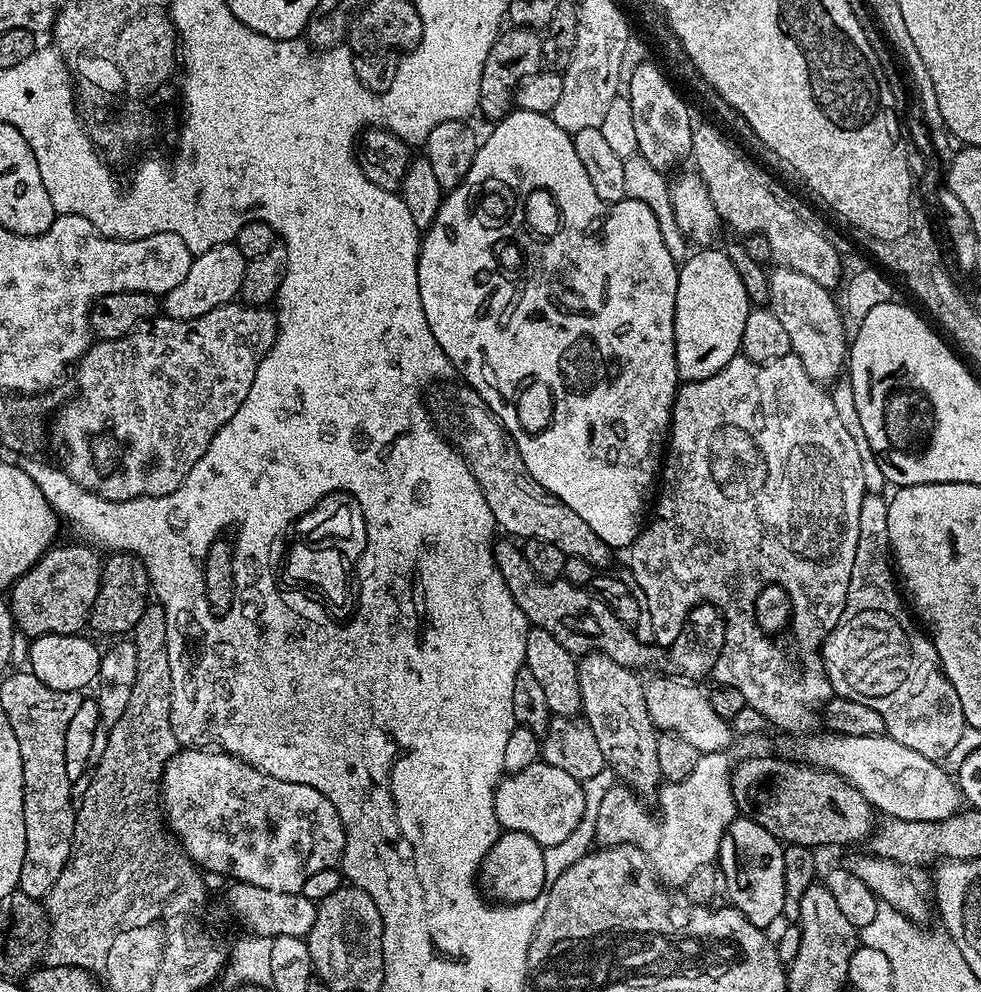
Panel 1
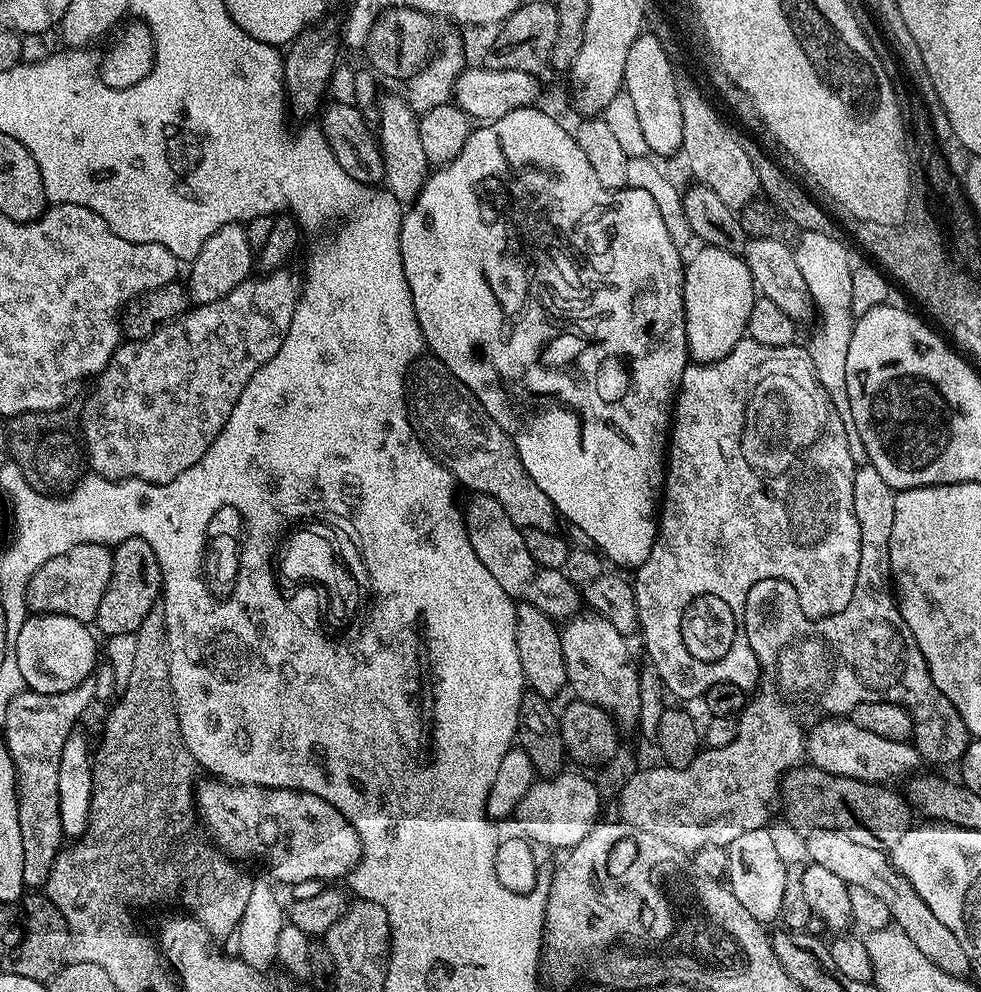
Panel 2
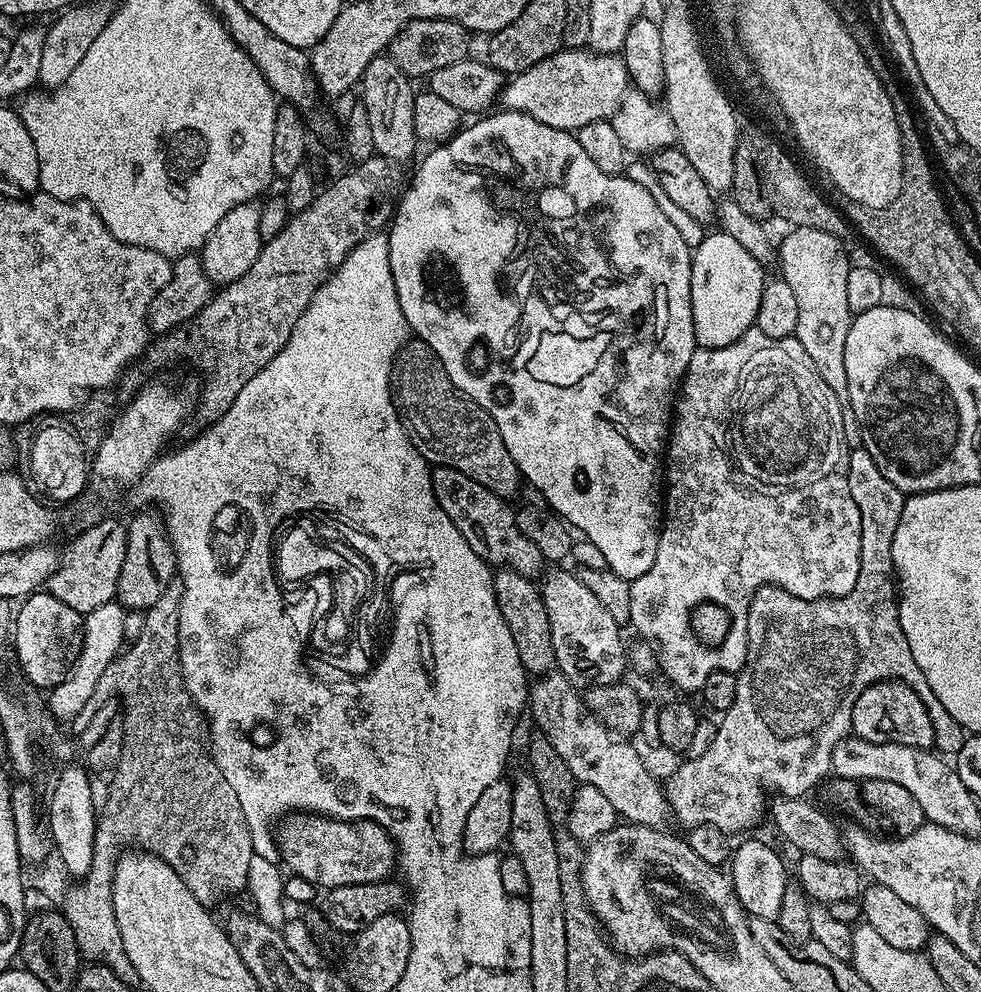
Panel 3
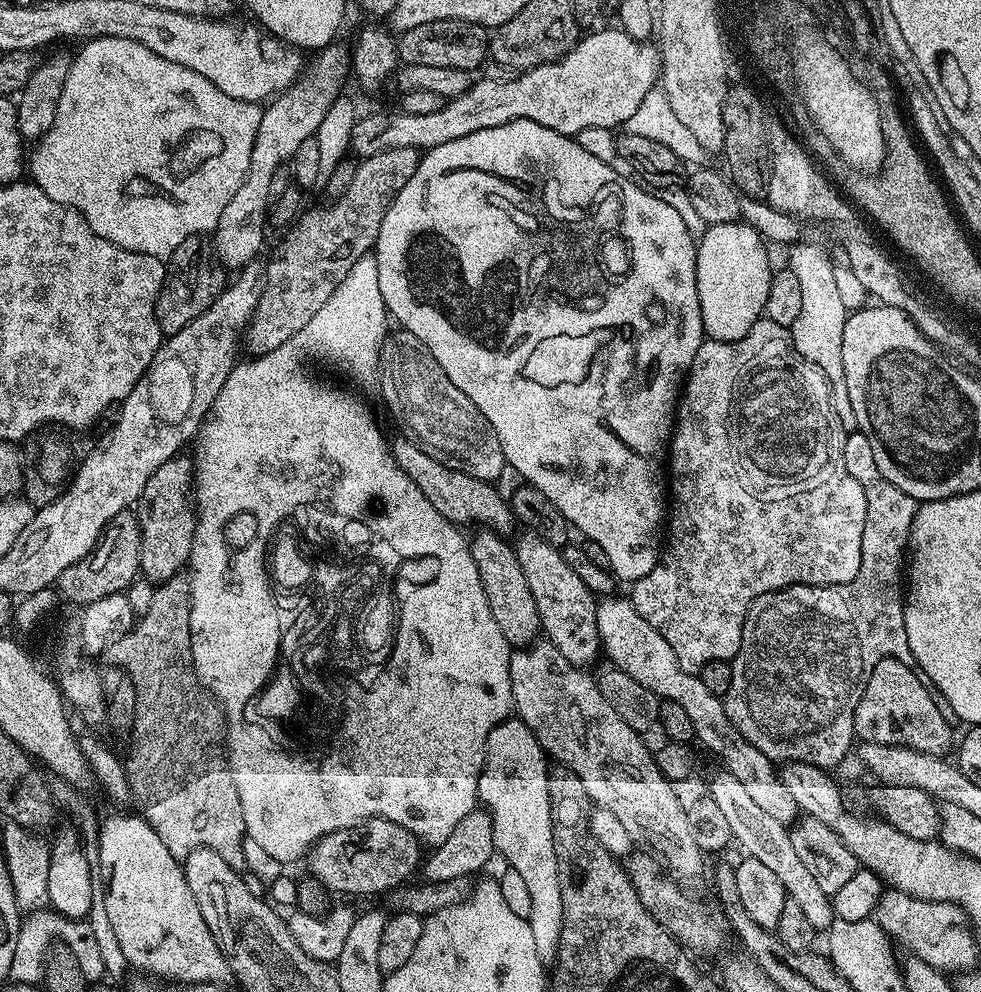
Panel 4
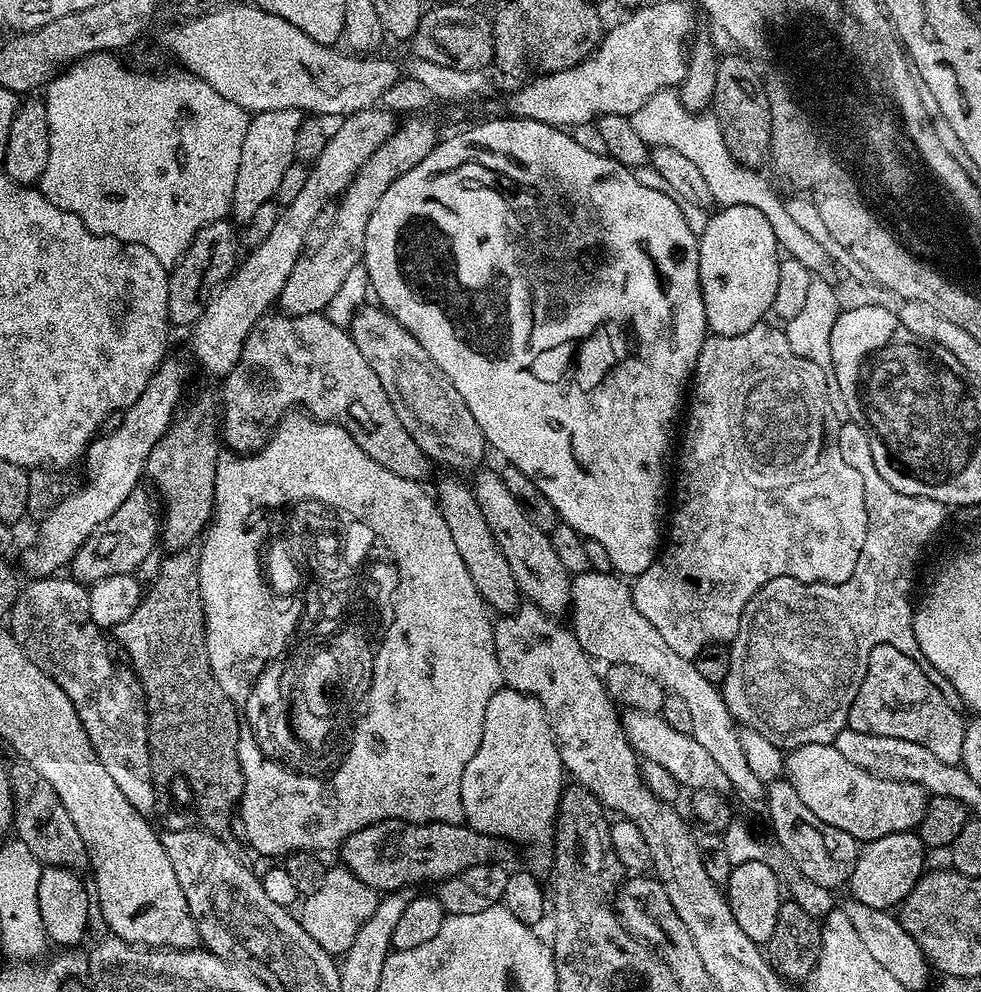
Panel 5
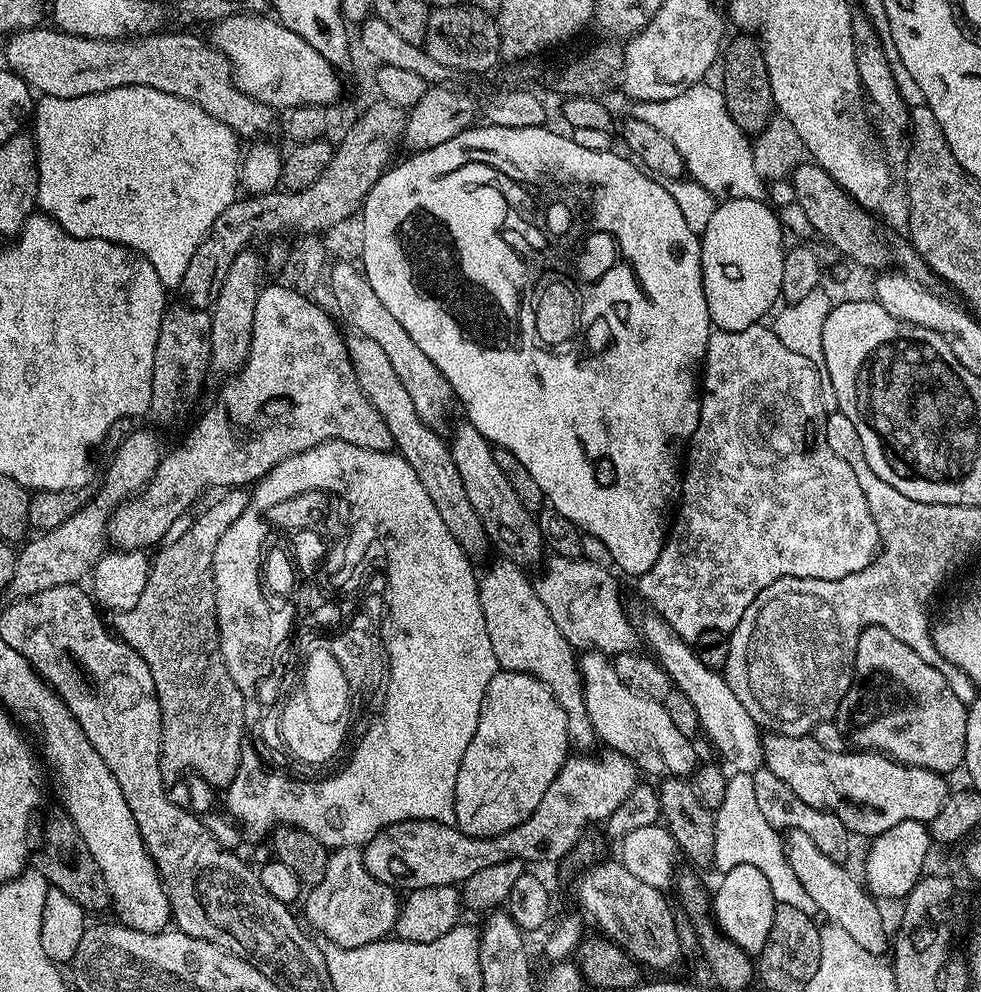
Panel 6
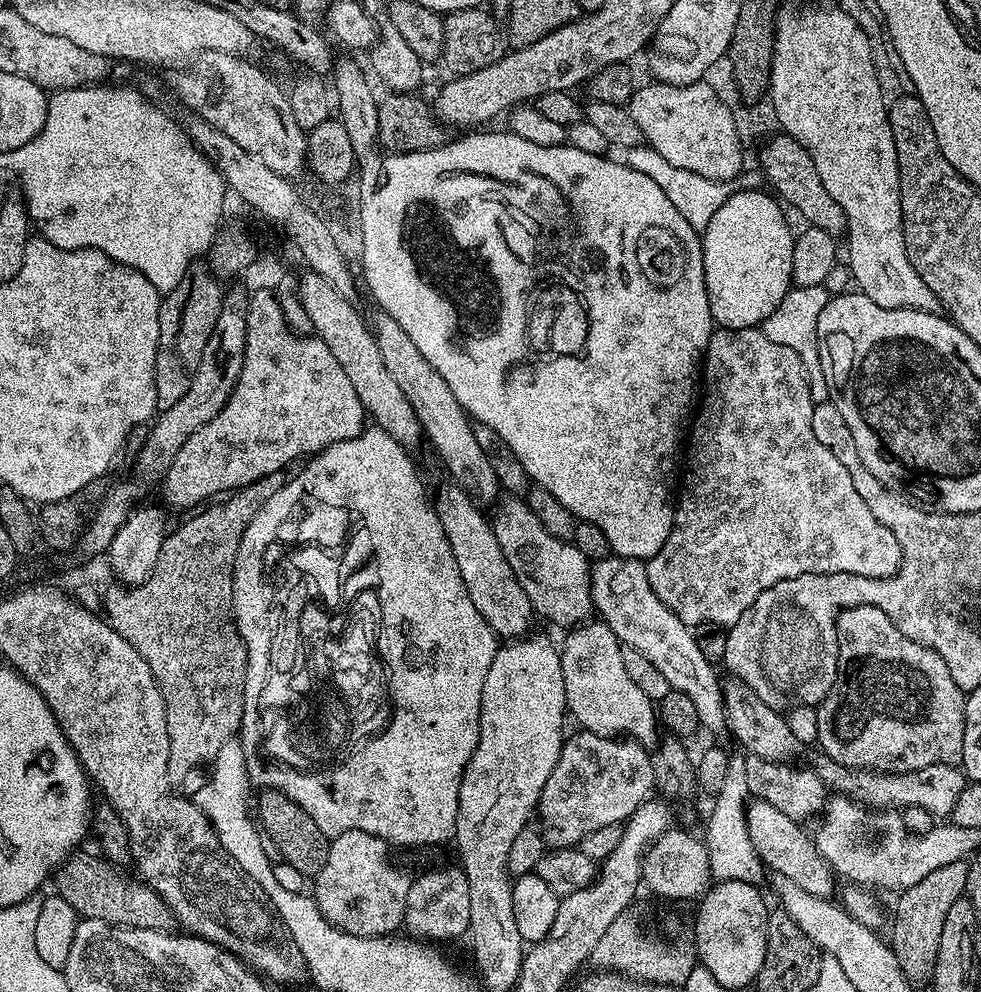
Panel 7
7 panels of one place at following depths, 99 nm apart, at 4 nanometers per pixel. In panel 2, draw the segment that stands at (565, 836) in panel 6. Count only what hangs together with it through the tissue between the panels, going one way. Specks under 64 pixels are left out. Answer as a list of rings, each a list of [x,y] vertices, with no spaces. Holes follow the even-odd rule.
[[[208,778],[205,784],[195,785],[194,799],[201,825],[221,852],[241,861],[261,860],[285,886],[311,880],[343,881],[364,854],[352,823],[337,808],[330,806],[326,798],[313,792],[302,792],[298,788],[259,788]]]

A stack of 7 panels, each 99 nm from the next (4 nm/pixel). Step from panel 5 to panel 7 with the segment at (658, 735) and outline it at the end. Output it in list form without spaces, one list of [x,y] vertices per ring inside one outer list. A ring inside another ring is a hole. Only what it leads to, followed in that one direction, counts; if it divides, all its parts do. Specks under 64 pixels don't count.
[[[585,622],[573,627],[560,648],[562,678],[566,686],[567,711],[585,732],[635,740],[637,744],[657,743],[658,712],[654,702],[634,686],[622,662],[622,645],[602,622]]]

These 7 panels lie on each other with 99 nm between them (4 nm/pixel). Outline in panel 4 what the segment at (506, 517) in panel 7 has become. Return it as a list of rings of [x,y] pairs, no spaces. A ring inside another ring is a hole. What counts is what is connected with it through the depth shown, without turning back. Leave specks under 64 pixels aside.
[[[613,594],[601,599],[596,606],[596,617],[598,618],[598,634],[600,635],[600,646],[605,657],[609,656],[611,667],[617,668],[619,672],[630,674],[634,682],[642,682],[646,690],[650,690],[661,701],[673,700],[690,714],[690,722],[694,725],[694,737],[704,748],[709,748],[714,755],[720,756],[723,767],[734,778],[738,778],[748,797],[761,808],[764,813],[771,814],[776,821],[785,826],[791,825],[797,819],[798,809],[790,790],[782,786],[780,777],[773,765],[730,722],[730,718],[724,709],[724,701],[721,697],[710,694],[705,684],[695,672],[682,670],[682,666],[676,661],[674,650],[670,650],[670,642],[638,614],[636,607],[632,605],[631,599]]]

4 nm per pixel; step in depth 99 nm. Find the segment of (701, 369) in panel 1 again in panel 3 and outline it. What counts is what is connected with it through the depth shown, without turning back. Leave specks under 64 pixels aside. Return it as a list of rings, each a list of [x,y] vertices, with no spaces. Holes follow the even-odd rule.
[[[722,230],[709,231],[692,254],[690,302],[694,314],[694,338],[701,348],[721,348],[748,336],[755,325],[766,275],[761,261],[753,258],[735,238]]]

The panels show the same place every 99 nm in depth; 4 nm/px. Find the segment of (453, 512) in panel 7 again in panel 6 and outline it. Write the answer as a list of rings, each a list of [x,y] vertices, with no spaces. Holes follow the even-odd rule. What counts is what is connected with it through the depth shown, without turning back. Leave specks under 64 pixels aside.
[[[496,558],[496,561],[478,576],[480,585],[480,605],[482,606],[482,618],[486,618],[486,634],[490,634],[490,646],[494,646],[494,658],[497,665],[505,672],[529,672],[532,676],[537,676],[550,691],[554,698],[562,706],[562,710],[568,719],[568,739],[577,749],[588,750],[593,743],[597,743],[598,737],[590,718],[586,714],[586,702],[584,701],[584,681],[580,679],[580,669],[578,667],[578,652],[570,642],[554,626],[554,618],[550,618],[550,613],[546,606],[542,606],[542,598],[538,598],[536,585],[530,579],[521,565],[507,558]]]

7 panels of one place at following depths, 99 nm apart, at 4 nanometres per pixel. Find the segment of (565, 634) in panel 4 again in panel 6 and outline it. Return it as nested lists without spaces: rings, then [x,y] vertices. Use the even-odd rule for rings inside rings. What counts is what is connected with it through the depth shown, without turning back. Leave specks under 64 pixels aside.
[[[461,422],[450,435],[450,447],[462,486],[466,486],[470,506],[474,506],[474,514],[482,518],[489,545],[497,548],[501,557],[521,566],[529,566],[540,555],[543,557],[546,549],[537,517],[528,512],[522,502],[518,502],[518,494],[514,494],[510,482],[506,482],[506,474],[502,474],[498,462],[494,462],[493,445],[489,444],[488,439],[474,425]]]

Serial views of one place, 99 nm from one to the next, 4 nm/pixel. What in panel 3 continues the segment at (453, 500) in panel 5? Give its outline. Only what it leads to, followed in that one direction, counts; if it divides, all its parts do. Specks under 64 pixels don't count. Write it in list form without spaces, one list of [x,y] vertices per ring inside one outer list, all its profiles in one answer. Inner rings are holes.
[[[500,570],[492,577],[492,589],[498,602],[498,610],[502,610],[502,618],[510,630],[510,638],[514,638],[518,658],[522,658],[525,673],[547,674],[553,671],[556,659],[554,642],[550,638],[550,618],[546,614],[544,599],[540,596],[537,583],[517,572]]]

